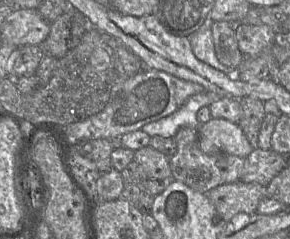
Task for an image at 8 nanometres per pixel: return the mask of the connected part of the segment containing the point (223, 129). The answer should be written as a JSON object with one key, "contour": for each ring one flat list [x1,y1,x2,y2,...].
{"contour":[[211,118,200,124,198,135,199,147,206,154,227,153,247,158,253,150,239,124,225,119]]}

